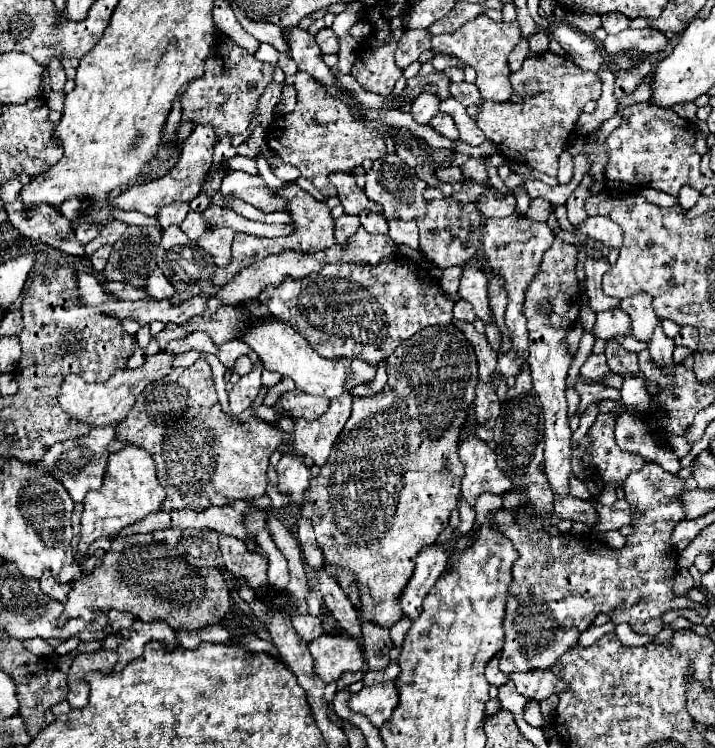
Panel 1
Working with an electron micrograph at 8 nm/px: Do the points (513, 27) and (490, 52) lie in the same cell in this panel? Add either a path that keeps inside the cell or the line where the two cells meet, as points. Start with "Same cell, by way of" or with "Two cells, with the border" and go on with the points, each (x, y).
Same cell, by way of (503, 43)

